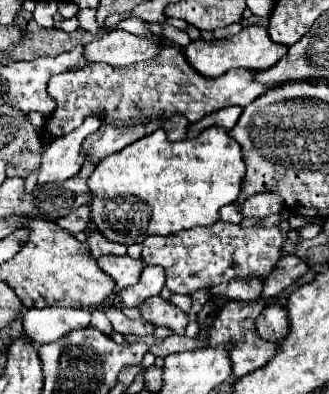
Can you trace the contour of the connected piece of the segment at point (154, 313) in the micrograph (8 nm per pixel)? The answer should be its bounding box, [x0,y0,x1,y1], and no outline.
[139,296,189,336]

